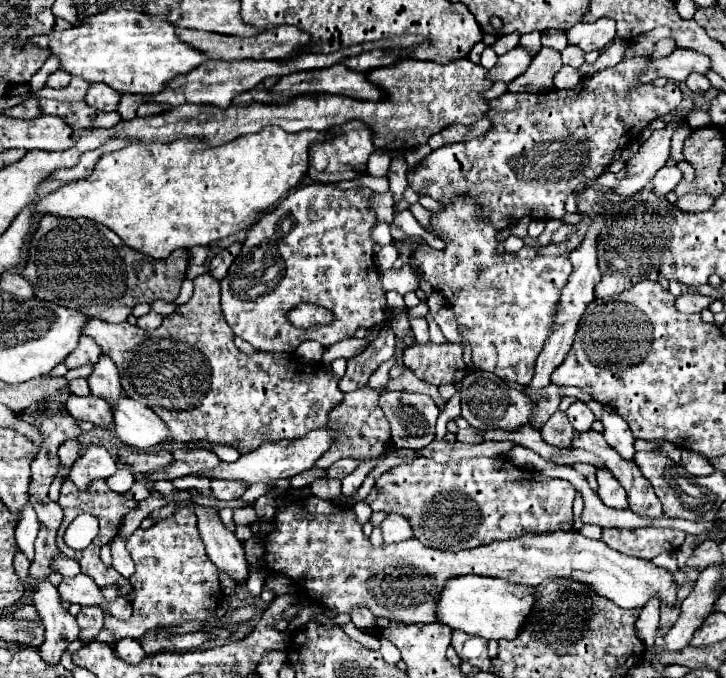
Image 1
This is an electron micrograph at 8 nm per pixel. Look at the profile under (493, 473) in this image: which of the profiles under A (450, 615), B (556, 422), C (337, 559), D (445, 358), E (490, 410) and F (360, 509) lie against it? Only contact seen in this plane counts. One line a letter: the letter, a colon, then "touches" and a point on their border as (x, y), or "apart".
A: apart
B: apart
C: touches (482, 544)
D: apart
E: apart
F: touches (368, 505)

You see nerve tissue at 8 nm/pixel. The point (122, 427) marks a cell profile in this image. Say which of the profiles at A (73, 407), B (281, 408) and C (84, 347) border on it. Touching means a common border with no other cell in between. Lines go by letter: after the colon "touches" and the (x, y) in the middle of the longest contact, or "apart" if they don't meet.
A: touches (112, 415)
B: touches (154, 413)
C: apart

